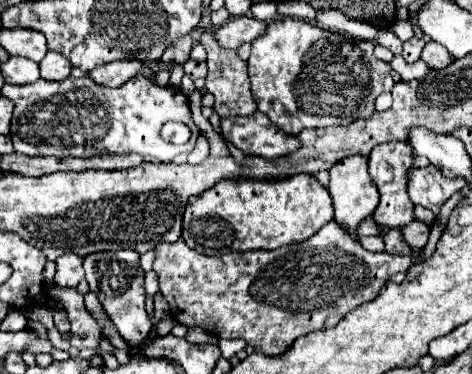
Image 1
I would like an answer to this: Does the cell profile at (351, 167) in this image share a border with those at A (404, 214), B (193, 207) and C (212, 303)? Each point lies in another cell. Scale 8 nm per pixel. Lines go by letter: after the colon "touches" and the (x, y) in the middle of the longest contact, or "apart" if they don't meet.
A: touches (375, 185)
B: touches (332, 203)
C: touches (341, 226)

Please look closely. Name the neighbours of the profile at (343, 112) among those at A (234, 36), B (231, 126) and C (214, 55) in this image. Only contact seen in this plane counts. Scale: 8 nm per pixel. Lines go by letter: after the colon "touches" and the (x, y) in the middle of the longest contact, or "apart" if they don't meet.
A: touches (261, 35)
B: touches (276, 123)
C: touches (250, 85)

